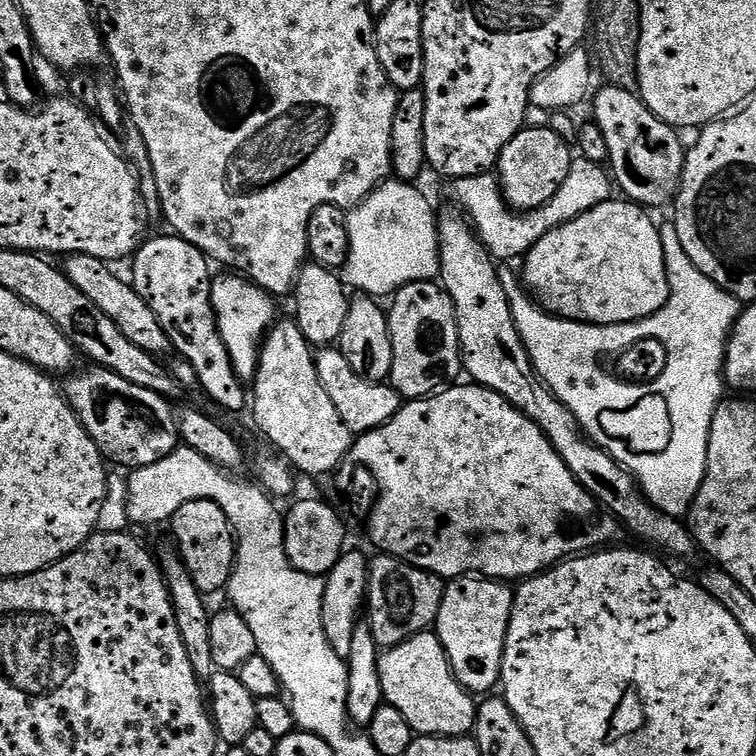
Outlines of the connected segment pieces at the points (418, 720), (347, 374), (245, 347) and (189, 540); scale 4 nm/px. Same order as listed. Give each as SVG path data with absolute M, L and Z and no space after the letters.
M435 631L420 632L398 646L383 649L378 662L378 678L382 678L384 703L394 706L394 710L410 722L413 733L421 736L466 736L475 729L477 701L473 693L456 681L446 650Z
M324 346L315 353L318 382L326 389L330 402L334 402L334 410L338 410L338 418L346 422L353 434L369 432L394 418L398 414L402 398L387 383L372 384L366 378L354 374L350 370L350 362L341 354L339 347Z
M240 274L217 275L212 281L212 305L222 334L226 350L230 354L232 368L241 382L251 382L256 378L260 361L260 345L264 343L269 328L277 317L277 301L264 288Z
M188 500L172 516L170 527L174 547L179 552L186 570L190 572L194 586L198 586L202 594L223 593L236 565L237 538L232 531L231 522L226 518L226 514L222 514L222 506L209 500Z

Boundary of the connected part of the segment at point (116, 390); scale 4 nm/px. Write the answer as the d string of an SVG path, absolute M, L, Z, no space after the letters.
M88 366L85 372L79 372L67 377L68 385L63 385L62 391L105 461L112 463L113 460L116 463L113 465L121 469L135 470L150 466L176 451L181 443L180 426L177 413L169 401L154 394L154 390L126 382L126 378L108 368Z

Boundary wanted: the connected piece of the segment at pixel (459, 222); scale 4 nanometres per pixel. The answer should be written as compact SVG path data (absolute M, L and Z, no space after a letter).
M441 211L438 216L438 280L454 302L460 339L460 362L467 379L482 388L502 394L502 398L506 398L517 410L526 414L526 418L530 418L530 422L534 422L538 430L546 434L576 481L600 503L604 511L616 517L623 527L625 524L638 539L645 540L646 543L653 544L648 545L653 549L661 548L672 556L695 553L696 542L687 527L677 517L660 512L645 500L632 473L622 467L610 453L603 452L597 444L585 437L574 414L570 414L568 407L540 379L518 334L508 288L496 273L497 261L476 235L476 229L472 227L468 217L456 212Z

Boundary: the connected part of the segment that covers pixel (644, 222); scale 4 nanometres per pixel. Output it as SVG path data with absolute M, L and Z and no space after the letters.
M601 199L593 208L581 211L581 216L573 215L569 224L550 230L523 257L523 287L545 312L566 320L582 320L585 324L629 324L653 316L666 306L668 263L664 261L657 221L652 221L641 205L620 200Z

